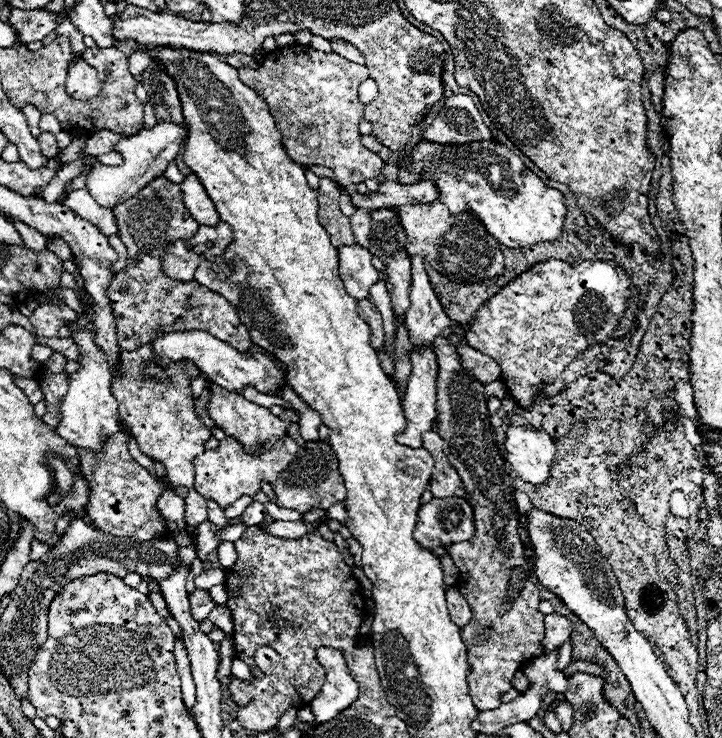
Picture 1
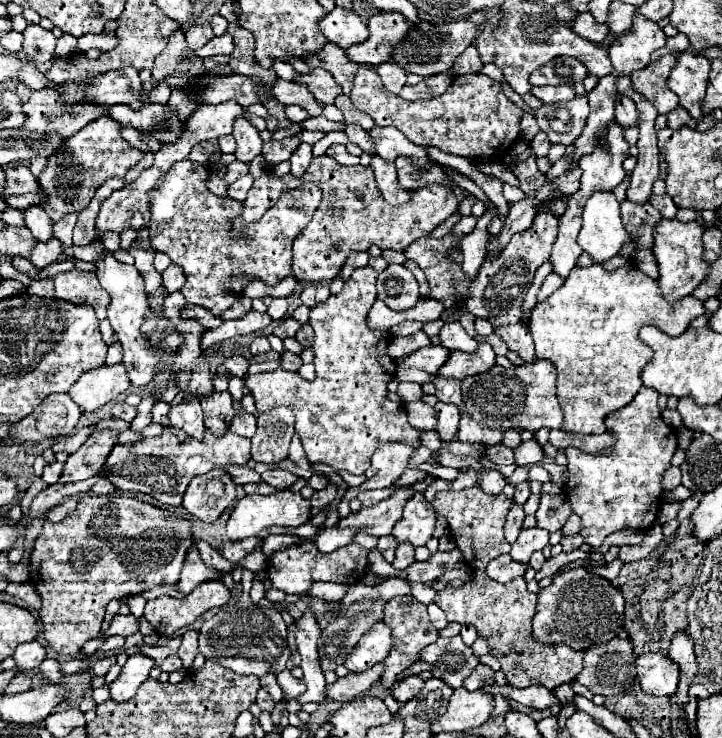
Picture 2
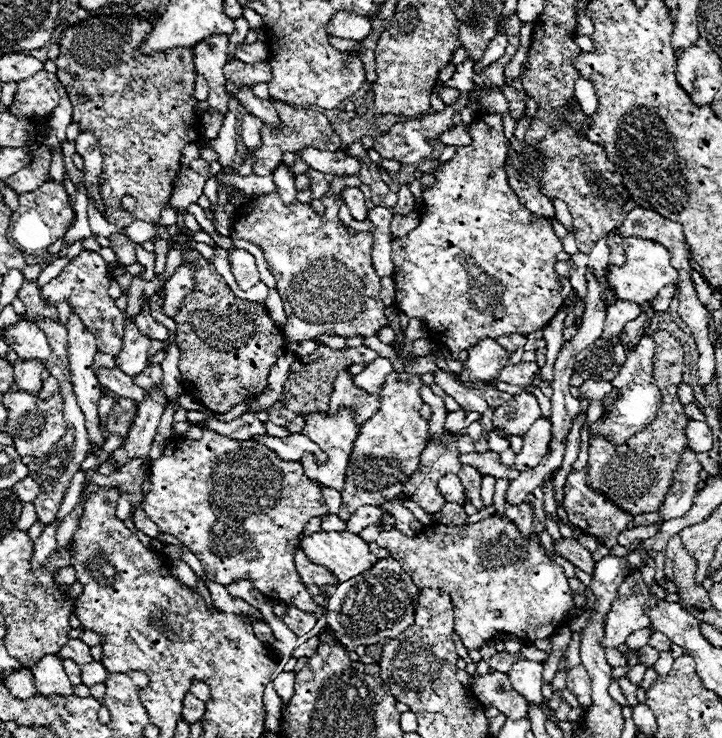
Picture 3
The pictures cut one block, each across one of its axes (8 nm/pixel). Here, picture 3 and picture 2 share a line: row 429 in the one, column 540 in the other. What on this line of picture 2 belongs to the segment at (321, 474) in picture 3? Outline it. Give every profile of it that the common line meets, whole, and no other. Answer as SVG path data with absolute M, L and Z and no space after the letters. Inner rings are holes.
M628 262L614 272L608 272L596 264L590 268L574 268L566 282L550 298L534 306L528 322L536 344L536 356L550 360L558 370L556 396L564 412L564 430L582 434L602 434L606 430L606 416L618 412L634 400L636 392L642 386L640 370L648 364L648 348L638 338L642 326L658 326L664 333L678 336L688 328L694 318L702 316L704 312L706 310L702 302L694 296L684 296L676 302L668 302L660 294L660 286L656 286L656 280L636 268L634 262Z

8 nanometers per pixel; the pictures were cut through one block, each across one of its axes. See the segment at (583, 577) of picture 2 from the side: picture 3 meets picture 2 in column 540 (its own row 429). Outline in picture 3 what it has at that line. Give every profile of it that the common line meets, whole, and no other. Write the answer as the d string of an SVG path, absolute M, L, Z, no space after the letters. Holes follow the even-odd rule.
M642 336L636 350L628 352L628 358L622 364L622 370L612 380L612 386L618 390L618 398L604 412L604 416L590 426L590 432L588 432L590 438L596 434L602 434L612 444L624 444L628 438L632 438L636 432L642 432L656 418L658 404L660 404L660 390L652 376L654 348L656 346L654 346L652 336Z

